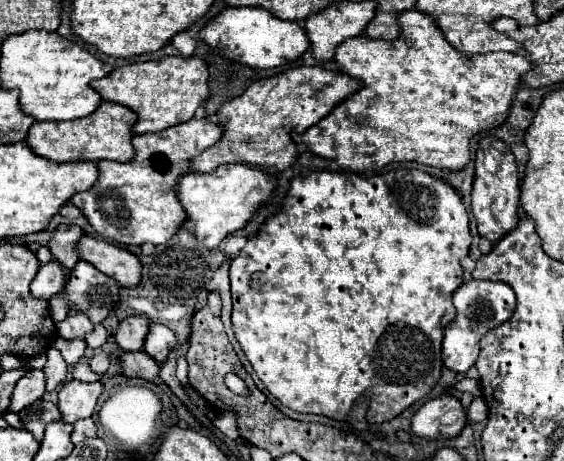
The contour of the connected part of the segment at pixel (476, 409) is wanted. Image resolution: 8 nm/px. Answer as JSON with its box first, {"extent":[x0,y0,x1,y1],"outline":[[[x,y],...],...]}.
{"extent":[466,396,488,422],"outline":[[[476,396],[472,400],[472,404],[468,406],[466,414],[468,414],[468,422],[482,422],[484,418],[488,418],[488,408],[486,408],[484,400],[480,396]]]}

